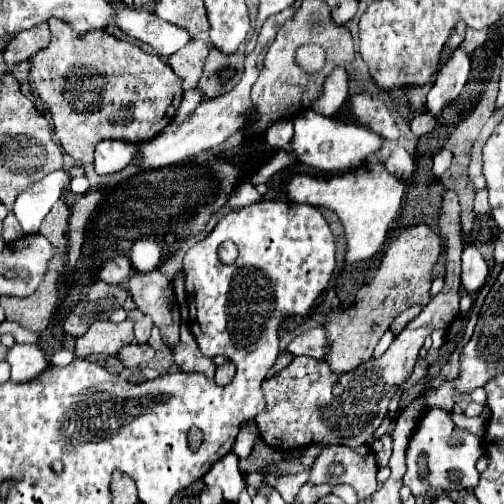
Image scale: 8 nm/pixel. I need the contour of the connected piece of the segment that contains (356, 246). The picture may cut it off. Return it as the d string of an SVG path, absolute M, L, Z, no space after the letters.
M365 163L361 169L357 167L353 171L345 171L337 175L299 173L299 175L293 175L287 183L287 195L291 201L327 207L337 213L345 229L345 239L347 239L345 261L347 263L365 261L381 249L391 223L397 221L401 213L403 193L405 193L403 181L389 175L381 163Z

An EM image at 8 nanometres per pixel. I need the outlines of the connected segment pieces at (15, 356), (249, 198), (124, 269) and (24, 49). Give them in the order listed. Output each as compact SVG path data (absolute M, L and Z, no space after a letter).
M15 343L7 349L5 361L11 365L11 381L15 383L31 381L47 367L45 357L35 343Z
M241 183L237 185L237 189L231 193L227 207L235 209L235 207L245 207L245 205L253 205L255 201L261 201L261 195L255 191L255 187L251 183Z
M119 255L117 259L111 259L111 261L107 261L107 263L101 267L99 279L105 281L105 283L109 283L109 285L119 285L119 283L123 283L123 281L129 277L131 269L133 269L133 267L131 267L131 261L129 261L127 257Z
M41 23L37 27L31 27L27 31L21 31L19 35L15 35L7 49L5 49L5 63L9 65L15 65L15 63L21 63L21 61L27 61L29 57L33 57L37 51L45 49L51 41L51 35L49 35L49 25L47 23Z

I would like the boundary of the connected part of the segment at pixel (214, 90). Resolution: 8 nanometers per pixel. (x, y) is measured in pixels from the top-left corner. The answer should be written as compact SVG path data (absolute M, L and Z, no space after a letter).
M243 49L233 55L223 55L219 51L209 53L203 75L197 83L199 91L205 91L205 99L215 99L229 93L243 75Z

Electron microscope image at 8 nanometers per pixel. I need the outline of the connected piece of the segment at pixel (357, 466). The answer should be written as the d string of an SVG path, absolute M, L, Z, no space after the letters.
M327 445L323 453L317 457L313 469L309 471L309 483L329 483L341 485L347 483L357 491L359 501L373 495L377 489L377 461L371 447L341 447Z

